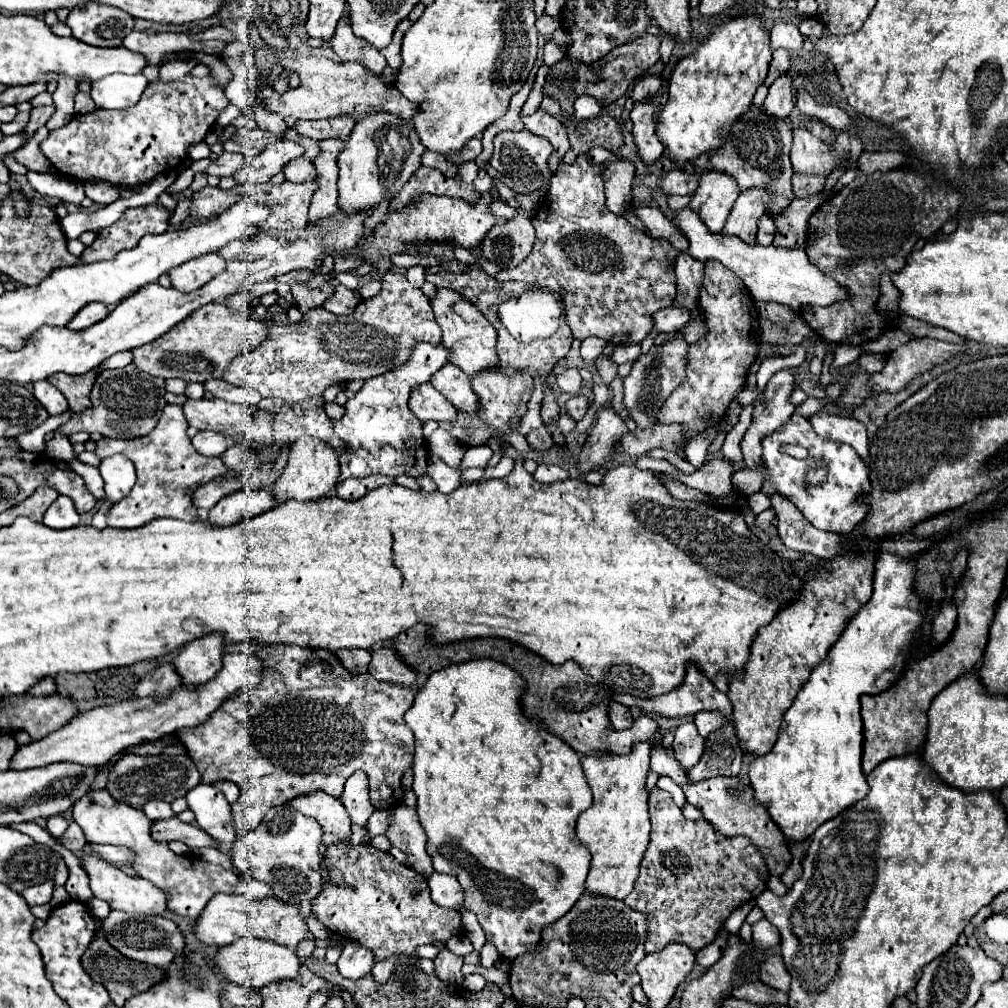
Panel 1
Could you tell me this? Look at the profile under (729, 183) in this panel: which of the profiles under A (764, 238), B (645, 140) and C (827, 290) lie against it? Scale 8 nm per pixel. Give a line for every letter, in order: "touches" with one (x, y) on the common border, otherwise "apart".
A: apart
B: apart
C: touches (703, 219)

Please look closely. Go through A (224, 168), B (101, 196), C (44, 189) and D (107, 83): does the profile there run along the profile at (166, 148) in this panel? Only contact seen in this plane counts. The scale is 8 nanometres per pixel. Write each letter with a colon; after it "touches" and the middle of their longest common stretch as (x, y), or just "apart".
A: apart
B: touches (104, 180)
C: touches (73, 178)
D: touches (124, 107)

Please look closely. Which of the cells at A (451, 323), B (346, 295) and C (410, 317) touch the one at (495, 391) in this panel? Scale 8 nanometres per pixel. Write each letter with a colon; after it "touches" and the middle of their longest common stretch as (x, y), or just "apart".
A: touches (484, 369)
B: apart
C: apart

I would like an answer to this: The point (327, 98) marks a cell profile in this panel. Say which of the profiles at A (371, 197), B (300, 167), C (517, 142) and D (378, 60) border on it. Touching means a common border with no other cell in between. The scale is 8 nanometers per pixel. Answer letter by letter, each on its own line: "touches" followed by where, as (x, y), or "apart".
A: touches (386, 111)
B: apart
C: apart
D: touches (362, 65)

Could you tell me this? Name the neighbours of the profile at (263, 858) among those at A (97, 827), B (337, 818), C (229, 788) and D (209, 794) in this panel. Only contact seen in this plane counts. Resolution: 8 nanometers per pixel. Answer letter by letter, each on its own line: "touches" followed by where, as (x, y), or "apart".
A: touches (259, 881)
B: touches (305, 815)
C: apart
D: touches (233, 847)

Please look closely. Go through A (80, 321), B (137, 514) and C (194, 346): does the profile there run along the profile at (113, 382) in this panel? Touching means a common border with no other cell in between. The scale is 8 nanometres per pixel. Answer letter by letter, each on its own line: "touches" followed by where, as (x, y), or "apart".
A: apart
B: touches (139, 436)
C: touches (147, 372)

